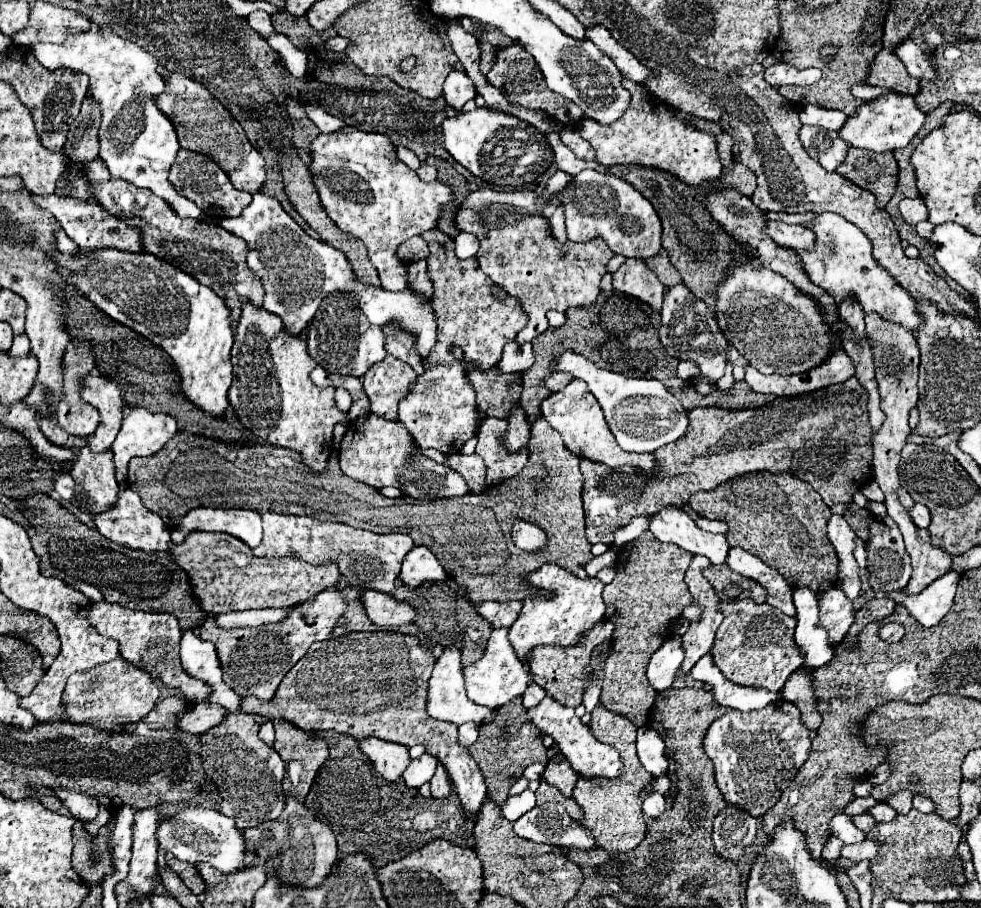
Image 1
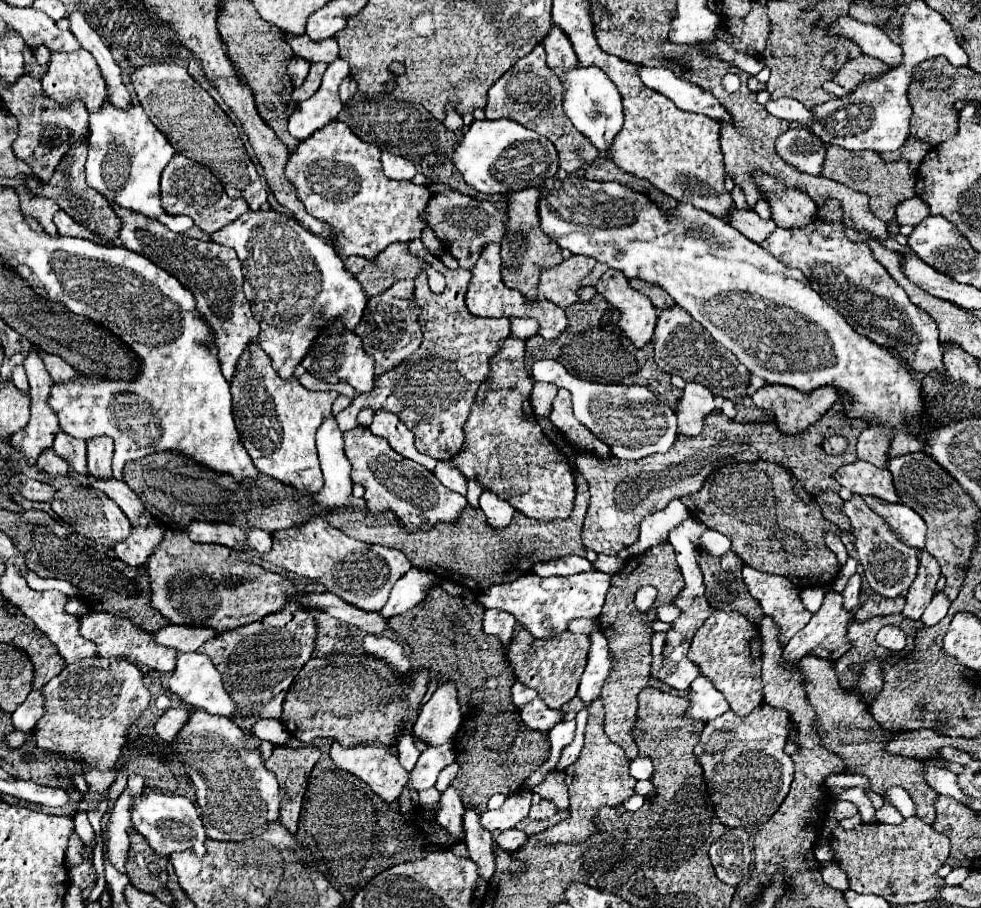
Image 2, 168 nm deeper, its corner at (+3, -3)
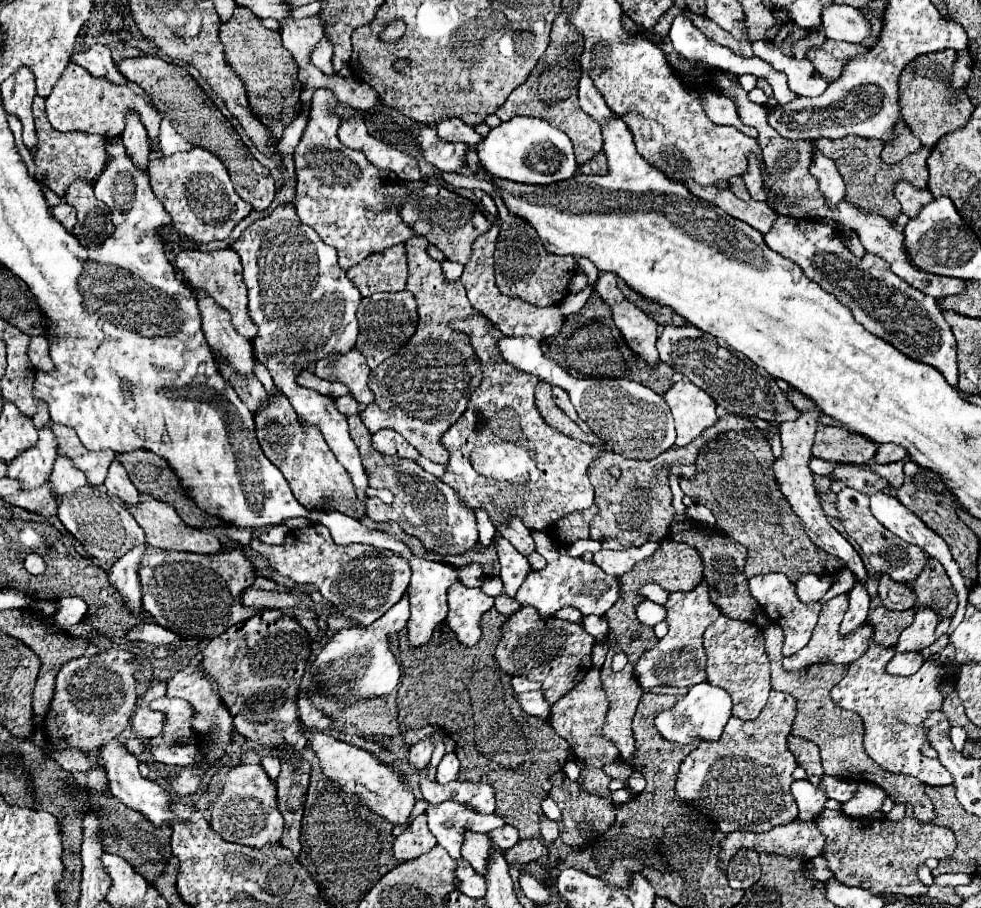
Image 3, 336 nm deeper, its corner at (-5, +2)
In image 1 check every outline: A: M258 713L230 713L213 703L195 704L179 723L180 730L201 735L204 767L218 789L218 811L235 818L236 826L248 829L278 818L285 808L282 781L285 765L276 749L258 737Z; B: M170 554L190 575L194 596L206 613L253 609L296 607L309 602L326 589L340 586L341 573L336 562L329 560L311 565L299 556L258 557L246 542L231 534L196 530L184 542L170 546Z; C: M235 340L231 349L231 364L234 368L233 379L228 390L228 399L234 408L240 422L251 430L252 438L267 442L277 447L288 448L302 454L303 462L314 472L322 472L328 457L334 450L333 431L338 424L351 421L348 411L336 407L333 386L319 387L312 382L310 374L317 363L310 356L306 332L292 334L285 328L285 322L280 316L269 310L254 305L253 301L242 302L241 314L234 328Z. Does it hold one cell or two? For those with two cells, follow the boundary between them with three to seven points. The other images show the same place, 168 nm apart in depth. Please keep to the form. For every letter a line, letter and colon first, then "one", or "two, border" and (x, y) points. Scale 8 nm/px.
A: two, border (231, 713), (223, 723), (214, 726), (201, 735)
B: one
C: one

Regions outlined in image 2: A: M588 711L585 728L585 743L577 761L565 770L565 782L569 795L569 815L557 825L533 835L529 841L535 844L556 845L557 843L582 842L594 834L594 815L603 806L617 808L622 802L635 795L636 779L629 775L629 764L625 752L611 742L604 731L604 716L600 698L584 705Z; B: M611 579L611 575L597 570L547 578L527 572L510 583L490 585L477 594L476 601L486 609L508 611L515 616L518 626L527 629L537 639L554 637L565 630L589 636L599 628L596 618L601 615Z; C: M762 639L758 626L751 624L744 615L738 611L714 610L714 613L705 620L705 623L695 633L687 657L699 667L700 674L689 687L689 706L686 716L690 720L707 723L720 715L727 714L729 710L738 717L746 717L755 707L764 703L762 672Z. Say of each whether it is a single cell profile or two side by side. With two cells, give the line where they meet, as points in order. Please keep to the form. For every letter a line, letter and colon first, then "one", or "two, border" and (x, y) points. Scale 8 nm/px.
A: one
B: two, border (595, 618), (573, 618), (566, 625), (567, 629)
C: two, border (700, 674), (724, 697), (730, 709)

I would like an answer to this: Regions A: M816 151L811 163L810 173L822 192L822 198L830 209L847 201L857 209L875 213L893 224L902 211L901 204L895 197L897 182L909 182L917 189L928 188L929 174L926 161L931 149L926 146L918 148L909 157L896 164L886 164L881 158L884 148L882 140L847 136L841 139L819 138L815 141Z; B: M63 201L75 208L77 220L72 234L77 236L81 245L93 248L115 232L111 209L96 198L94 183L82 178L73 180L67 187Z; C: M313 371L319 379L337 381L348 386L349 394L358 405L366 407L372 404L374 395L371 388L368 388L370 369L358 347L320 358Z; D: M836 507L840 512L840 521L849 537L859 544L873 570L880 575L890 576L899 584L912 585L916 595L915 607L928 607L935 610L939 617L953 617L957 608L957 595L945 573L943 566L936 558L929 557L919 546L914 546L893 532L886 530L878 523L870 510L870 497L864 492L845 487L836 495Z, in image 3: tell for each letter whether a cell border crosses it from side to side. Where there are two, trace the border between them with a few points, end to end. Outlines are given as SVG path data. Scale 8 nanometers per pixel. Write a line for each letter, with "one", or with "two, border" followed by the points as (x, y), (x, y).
A: two, border (816, 151), (820, 151), (828, 157), (836, 167), (844, 182), (845, 200)
B: one
C: one
D: two, border (928, 556), (923, 569), (911, 582), (912, 584)

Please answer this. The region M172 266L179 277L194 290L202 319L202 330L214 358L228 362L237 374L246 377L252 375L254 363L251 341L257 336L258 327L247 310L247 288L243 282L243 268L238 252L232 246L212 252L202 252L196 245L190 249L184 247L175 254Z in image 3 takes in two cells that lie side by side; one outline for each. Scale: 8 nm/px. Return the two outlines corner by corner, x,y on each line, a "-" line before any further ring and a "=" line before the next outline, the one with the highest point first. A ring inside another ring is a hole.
196,245
190,249
184,247
175,254
172,266
175,267
179,277
186,281
194,291
206,293
212,300
215,300
218,306
230,312
231,325
236,332
249,341
257,336
257,324
251,320
249,310
247,310
248,295
246,284
243,282
243,268
240,256
232,246
221,250
213,250
212,252
202,252
198,250
=
194,291
199,307
205,339
218,361
229,363
237,374
246,377
253,374
253,344
235,331
231,315
206,293

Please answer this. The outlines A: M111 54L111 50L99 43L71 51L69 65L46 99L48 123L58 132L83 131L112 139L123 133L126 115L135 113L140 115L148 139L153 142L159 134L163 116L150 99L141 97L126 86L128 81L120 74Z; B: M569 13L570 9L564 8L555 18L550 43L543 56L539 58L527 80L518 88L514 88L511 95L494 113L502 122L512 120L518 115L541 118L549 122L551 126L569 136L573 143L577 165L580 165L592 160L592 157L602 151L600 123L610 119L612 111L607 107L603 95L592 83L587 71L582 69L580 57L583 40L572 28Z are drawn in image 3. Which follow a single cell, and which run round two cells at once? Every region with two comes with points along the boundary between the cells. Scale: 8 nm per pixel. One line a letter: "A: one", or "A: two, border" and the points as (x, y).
A: two, border (71, 61), (84, 67), (92, 75), (105, 78), (113, 83), (125, 85)
B: two, border (581, 68), (577, 83), (577, 99), (579, 105), (599, 123)

